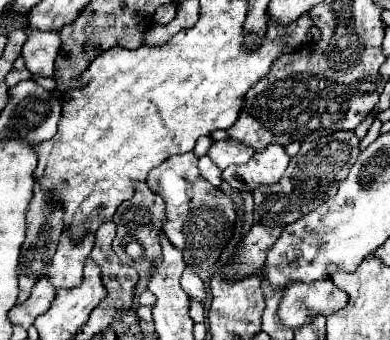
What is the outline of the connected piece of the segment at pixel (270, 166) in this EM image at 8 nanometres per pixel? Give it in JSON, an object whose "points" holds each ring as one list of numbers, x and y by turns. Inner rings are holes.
{"points":[[268,145,262,153,254,153,246,165,230,165,222,173,222,179,236,191,254,191,260,185,278,183,288,161,284,147]]}

